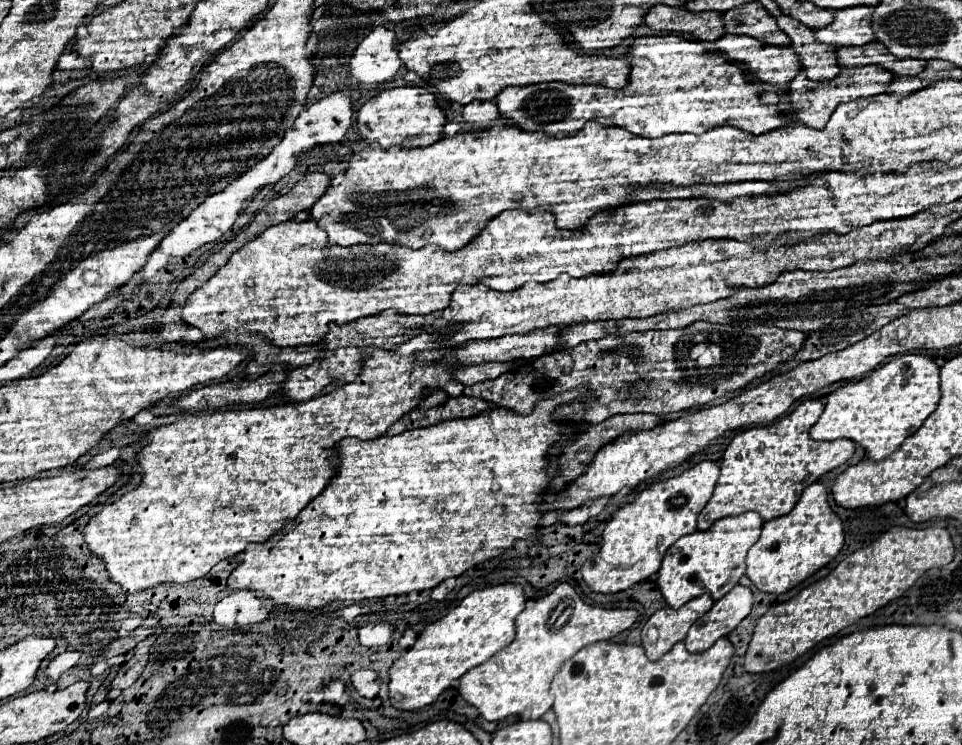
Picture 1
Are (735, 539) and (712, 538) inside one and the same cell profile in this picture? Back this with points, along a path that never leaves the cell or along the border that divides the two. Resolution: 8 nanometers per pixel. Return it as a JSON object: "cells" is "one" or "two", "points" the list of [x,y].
{"cells":"one","points":[[723,536]]}

